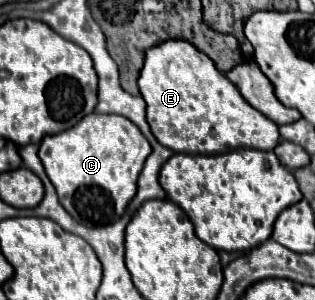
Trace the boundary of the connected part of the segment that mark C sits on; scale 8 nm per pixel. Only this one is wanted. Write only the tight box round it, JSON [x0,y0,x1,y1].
[40,114,150,226]

